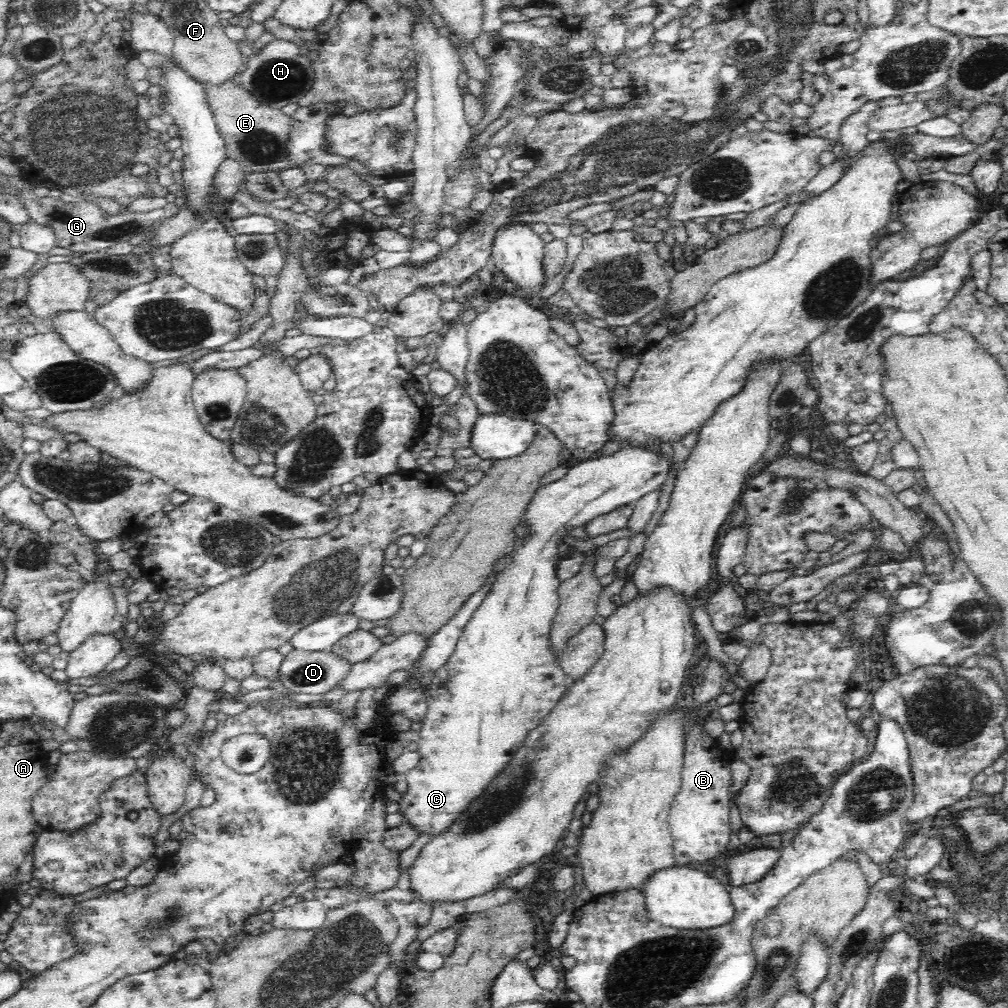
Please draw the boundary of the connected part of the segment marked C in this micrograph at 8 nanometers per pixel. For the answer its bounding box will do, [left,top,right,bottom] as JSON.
[398,445,674,835]

